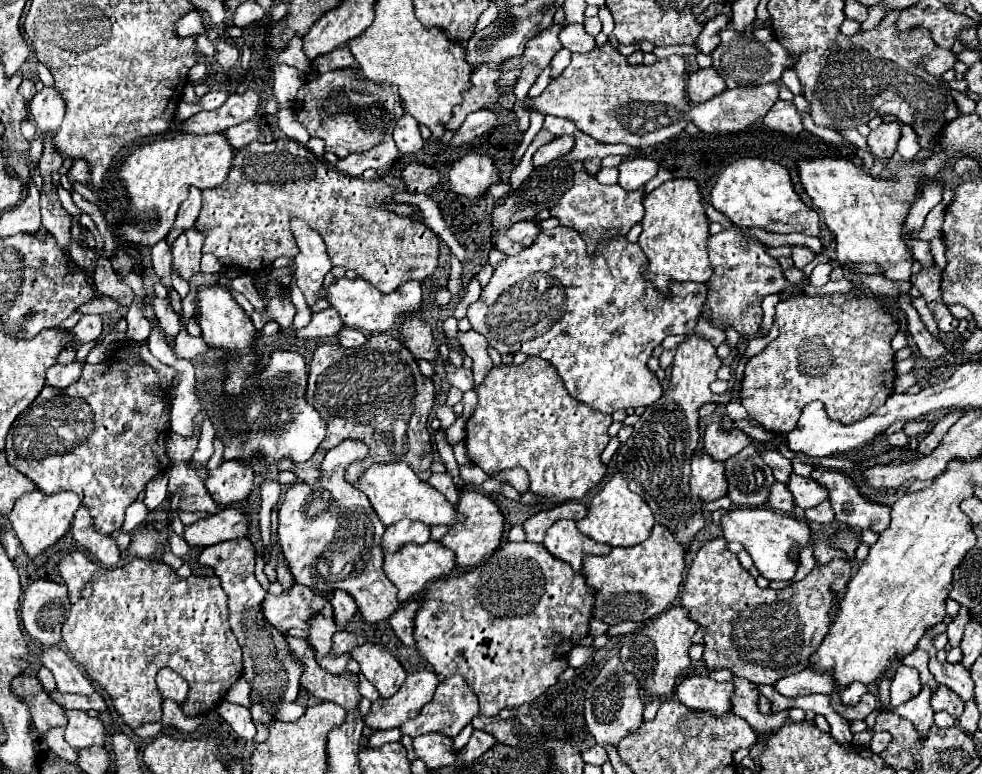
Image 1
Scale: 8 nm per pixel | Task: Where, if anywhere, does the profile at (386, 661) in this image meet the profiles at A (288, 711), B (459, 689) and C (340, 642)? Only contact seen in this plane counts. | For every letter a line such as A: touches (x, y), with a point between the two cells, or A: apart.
A: apart
B: apart
C: touches (358, 645)

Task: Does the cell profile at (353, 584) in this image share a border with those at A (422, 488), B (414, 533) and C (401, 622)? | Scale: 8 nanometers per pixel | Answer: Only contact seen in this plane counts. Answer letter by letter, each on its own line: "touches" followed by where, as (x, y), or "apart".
A: touches (369, 503)
B: touches (380, 542)
C: touches (395, 612)

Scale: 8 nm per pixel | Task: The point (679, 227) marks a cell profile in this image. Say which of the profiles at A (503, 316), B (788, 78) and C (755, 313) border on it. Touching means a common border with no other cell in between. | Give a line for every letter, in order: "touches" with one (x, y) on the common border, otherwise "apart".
A: touches (670, 281)
B: apart
C: touches (709, 258)

